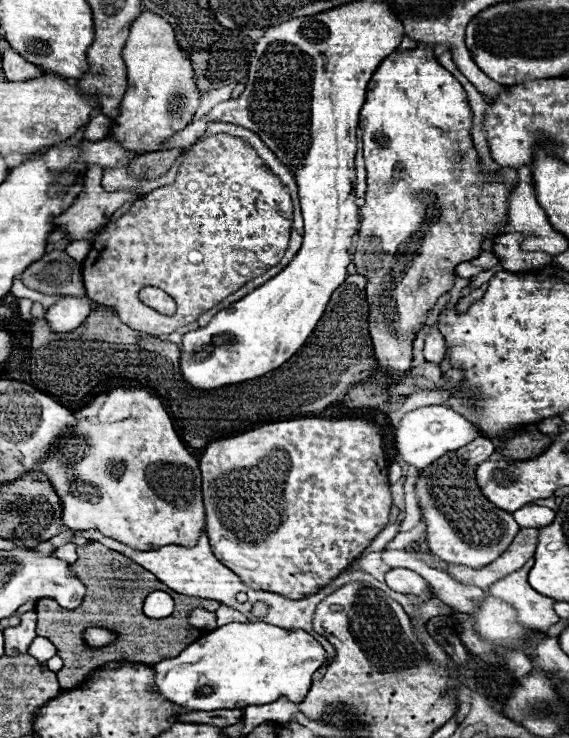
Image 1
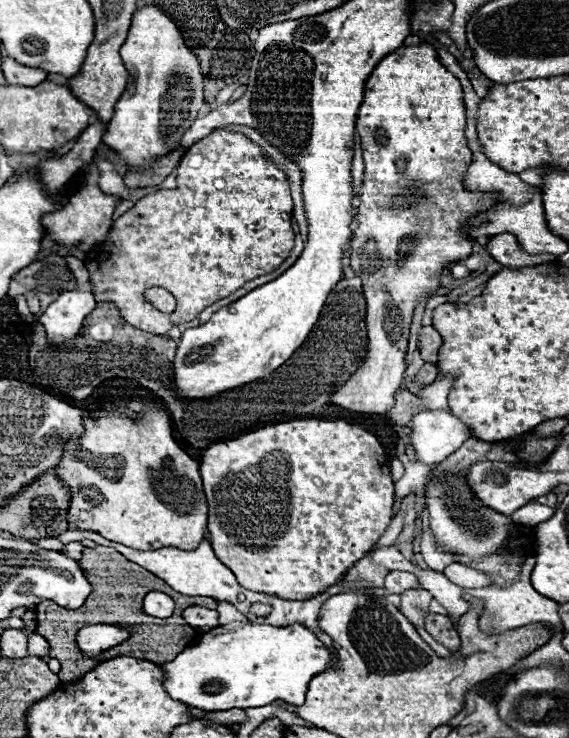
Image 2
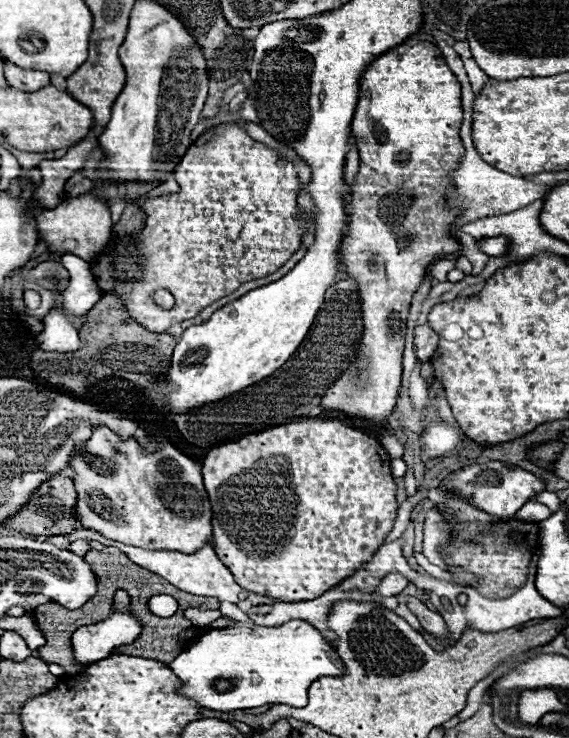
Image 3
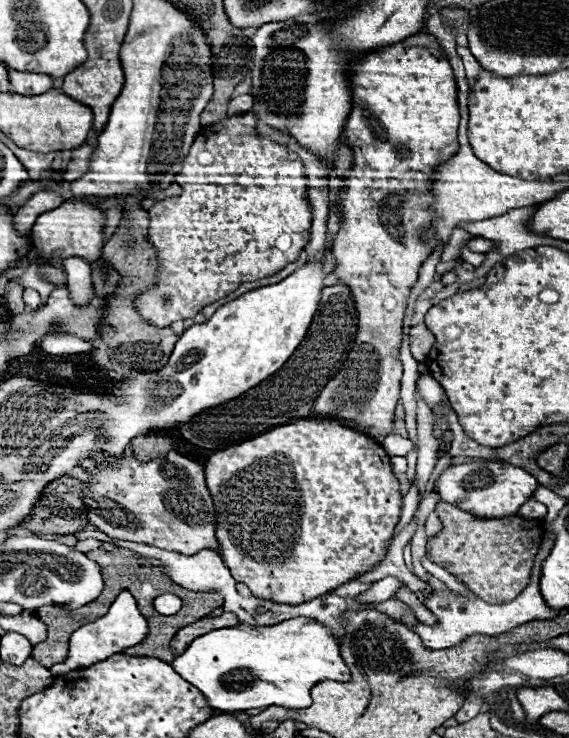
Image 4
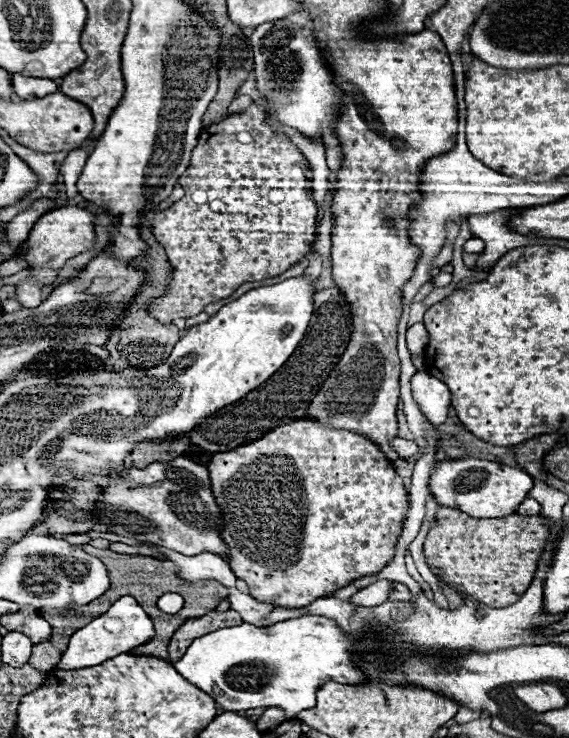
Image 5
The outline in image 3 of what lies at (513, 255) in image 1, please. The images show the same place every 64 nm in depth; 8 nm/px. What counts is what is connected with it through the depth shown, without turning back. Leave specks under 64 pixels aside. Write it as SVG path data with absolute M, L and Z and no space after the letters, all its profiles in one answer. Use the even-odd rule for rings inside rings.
M490 238L490 240L480 240L478 244L480 244L482 252L486 252L488 256L494 256L494 258L506 258L508 248L510 248L508 238Z

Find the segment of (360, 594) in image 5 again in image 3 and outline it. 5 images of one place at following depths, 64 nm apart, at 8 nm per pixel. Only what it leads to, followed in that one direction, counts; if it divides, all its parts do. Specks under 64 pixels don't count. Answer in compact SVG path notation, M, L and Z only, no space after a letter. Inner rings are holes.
M388 574L388 576L384 576L384 580L382 580L382 584L378 586L378 594L380 596L396 596L396 594L400 594L406 586L410 584L410 580L406 578L406 576L402 576L402 574Z

